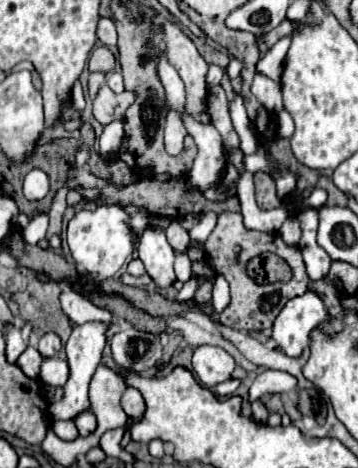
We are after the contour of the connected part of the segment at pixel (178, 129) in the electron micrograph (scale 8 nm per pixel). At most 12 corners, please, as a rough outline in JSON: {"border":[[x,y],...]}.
{"border":[[169,109],[165,149],[179,155],[187,129],[181,115]]}

